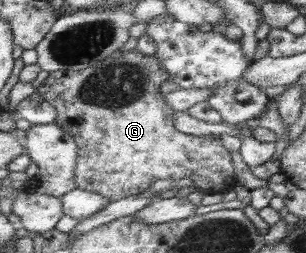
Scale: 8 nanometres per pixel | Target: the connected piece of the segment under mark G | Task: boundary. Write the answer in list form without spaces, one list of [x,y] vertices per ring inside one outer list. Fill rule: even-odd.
[[[117,50],[112,56],[99,60],[96,64],[90,66],[90,68],[84,70],[72,70],[64,69],[57,70],[56,72],[49,73],[48,78],[37,88],[37,92],[53,107],[57,107],[59,110],[59,118],[56,123],[59,123],[64,130],[69,131],[77,139],[79,146],[81,147],[78,164],[77,164],[77,183],[78,189],[89,190],[93,193],[102,194],[106,198],[112,201],[119,201],[122,198],[128,198],[140,193],[146,193],[152,189],[152,186],[156,182],[162,179],[181,179],[191,178],[195,182],[193,190],[201,191],[202,193],[225,193],[230,190],[235,190],[237,184],[234,183],[234,164],[232,164],[232,154],[230,150],[224,146],[224,142],[218,135],[206,135],[206,136],[193,136],[190,134],[184,134],[181,130],[177,129],[174,124],[175,111],[172,107],[169,107],[164,101],[164,94],[162,94],[162,84],[169,80],[170,73],[162,66],[161,60],[156,55],[141,54],[137,51],[122,51]]]

